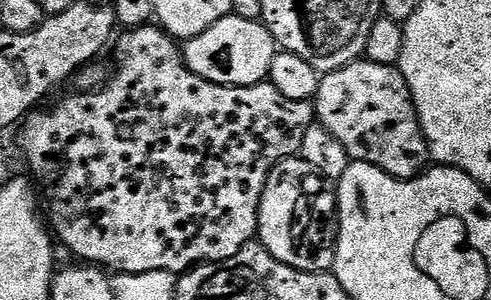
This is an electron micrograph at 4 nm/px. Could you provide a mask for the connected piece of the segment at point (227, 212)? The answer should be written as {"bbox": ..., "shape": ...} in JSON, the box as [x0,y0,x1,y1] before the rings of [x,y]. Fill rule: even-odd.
{"bbox":[22,26,316,274],"shape":[[[158,26],[133,28],[122,34],[123,37],[122,35],[118,37],[119,45],[118,40],[114,45],[115,56],[119,59],[115,64],[115,73],[112,76],[110,73],[109,79],[102,87],[98,90],[76,91],[74,93],[76,96],[61,101],[56,108],[51,108],[48,112],[36,111],[22,125],[23,152],[27,155],[28,166],[31,167],[30,175],[41,189],[46,219],[58,243],[60,240],[73,255],[80,256],[83,259],[80,261],[98,266],[111,274],[146,272],[182,274],[201,264],[220,264],[223,260],[233,258],[237,250],[241,250],[256,239],[259,230],[259,207],[265,182],[275,165],[282,160],[292,159],[298,153],[301,142],[305,139],[305,130],[309,130],[309,126],[316,123],[315,105],[309,100],[285,98],[285,94],[281,94],[281,90],[277,90],[270,82],[253,86],[233,86],[209,82],[193,74],[183,62],[180,45]]]}

